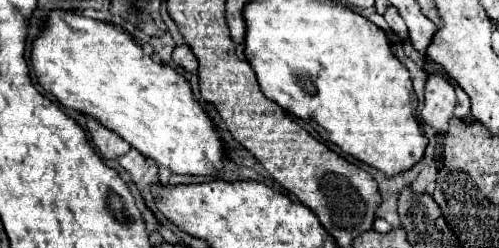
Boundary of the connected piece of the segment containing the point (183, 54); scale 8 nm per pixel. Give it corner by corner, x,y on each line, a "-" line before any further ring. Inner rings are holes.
185,43
175,47
175,51
173,51
173,61
175,61
177,65
181,65
185,71
197,71
197,59
195,59
191,47
185,45

